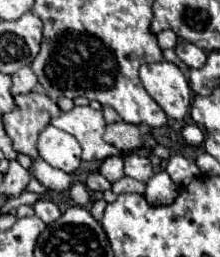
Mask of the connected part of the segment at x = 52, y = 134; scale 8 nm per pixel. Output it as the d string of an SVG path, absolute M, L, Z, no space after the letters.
M53 125L41 131L37 149L41 159L65 173L73 173L81 163L81 147L77 139Z

